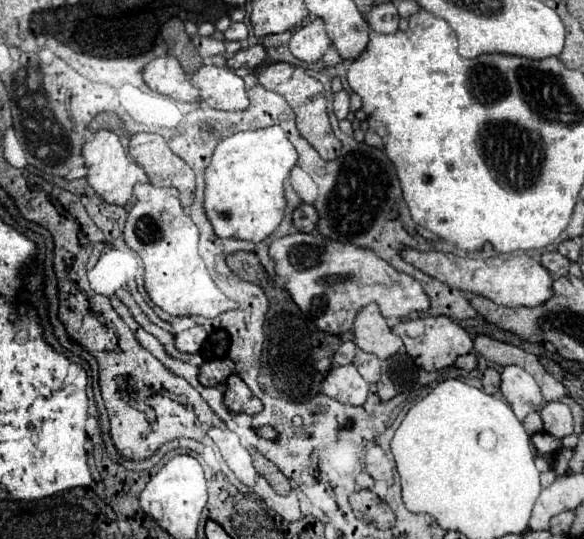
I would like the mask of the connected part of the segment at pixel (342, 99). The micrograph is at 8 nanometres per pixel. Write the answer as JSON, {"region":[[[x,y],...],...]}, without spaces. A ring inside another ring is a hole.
{"region":[[[341,90],[341,92],[335,94],[333,110],[335,110],[337,120],[345,120],[347,118],[347,114],[349,114],[349,94],[345,90]]]}

